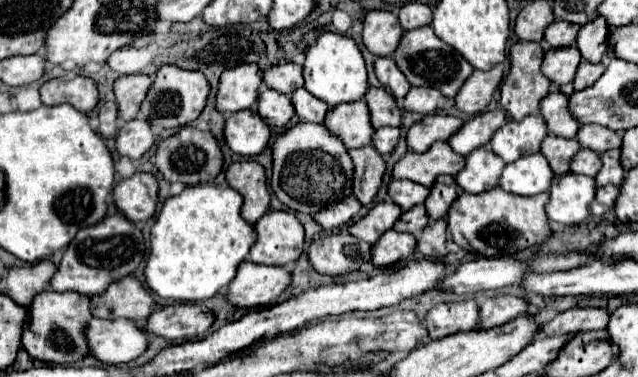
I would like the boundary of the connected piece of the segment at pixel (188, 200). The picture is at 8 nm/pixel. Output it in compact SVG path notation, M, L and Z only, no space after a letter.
M216 184L186 186L180 196L168 198L150 234L150 256L146 264L146 282L150 290L162 298L198 302L212 298L220 288L228 286L236 276L238 264L246 260L252 244L256 242L256 230L240 216L240 208L242 196L230 186L222 188Z

